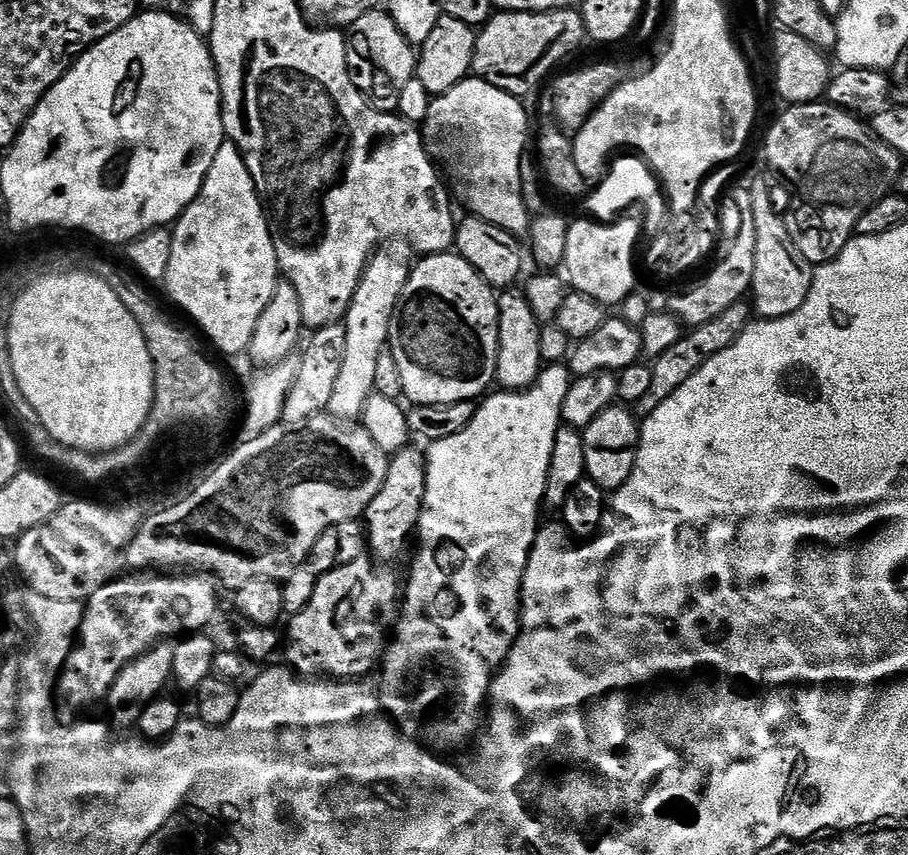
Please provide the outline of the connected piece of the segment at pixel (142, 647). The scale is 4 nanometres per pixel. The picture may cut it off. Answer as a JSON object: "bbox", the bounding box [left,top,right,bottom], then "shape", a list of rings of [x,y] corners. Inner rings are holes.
{"bbox":[54,570,221,708],"shape":[[[192,570],[187,574],[128,575],[132,576],[124,574],[109,580],[84,604],[84,623],[54,684],[58,696],[60,691],[72,708],[88,708],[99,700],[101,703],[114,686],[114,678],[131,660],[160,640],[203,633],[216,616],[221,589],[209,573]]]}

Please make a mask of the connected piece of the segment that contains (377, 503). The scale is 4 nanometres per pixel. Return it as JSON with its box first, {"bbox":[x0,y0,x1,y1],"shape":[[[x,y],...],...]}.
{"bbox":[363,446,428,566],"shape":[[[409,446],[395,453],[389,459],[386,482],[382,486],[382,490],[378,490],[378,494],[375,495],[374,500],[370,502],[370,506],[363,515],[363,519],[366,521],[366,548],[373,561],[384,566],[391,565],[393,563],[391,560],[398,559],[403,554],[407,544],[409,547],[416,530],[416,524],[420,521],[420,511],[424,505],[424,495],[426,494],[426,470],[424,468],[427,464],[428,457],[423,447]]]}

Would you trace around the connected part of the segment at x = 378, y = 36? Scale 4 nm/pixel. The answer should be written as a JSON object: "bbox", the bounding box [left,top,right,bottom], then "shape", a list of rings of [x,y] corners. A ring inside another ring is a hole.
{"bbox":[346,10,418,113],"shape":[[[373,10],[362,14],[358,22],[347,29],[346,62],[354,86],[367,100],[371,100],[381,112],[395,113],[398,98],[406,82],[414,79],[418,52],[414,45],[398,30],[394,18],[384,10]]]}

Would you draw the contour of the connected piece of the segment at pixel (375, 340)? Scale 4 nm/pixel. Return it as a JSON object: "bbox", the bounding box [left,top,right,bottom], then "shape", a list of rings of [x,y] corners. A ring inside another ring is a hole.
{"bbox":[328,242,414,421],"shape":[[[389,242],[377,248],[364,267],[358,290],[354,290],[354,298],[342,321],[346,330],[346,354],[328,407],[328,412],[339,420],[359,421],[364,415],[366,402],[376,391],[378,358],[386,350],[394,306],[398,306],[398,298],[402,298],[402,290],[413,267],[414,253],[403,242]]]}

